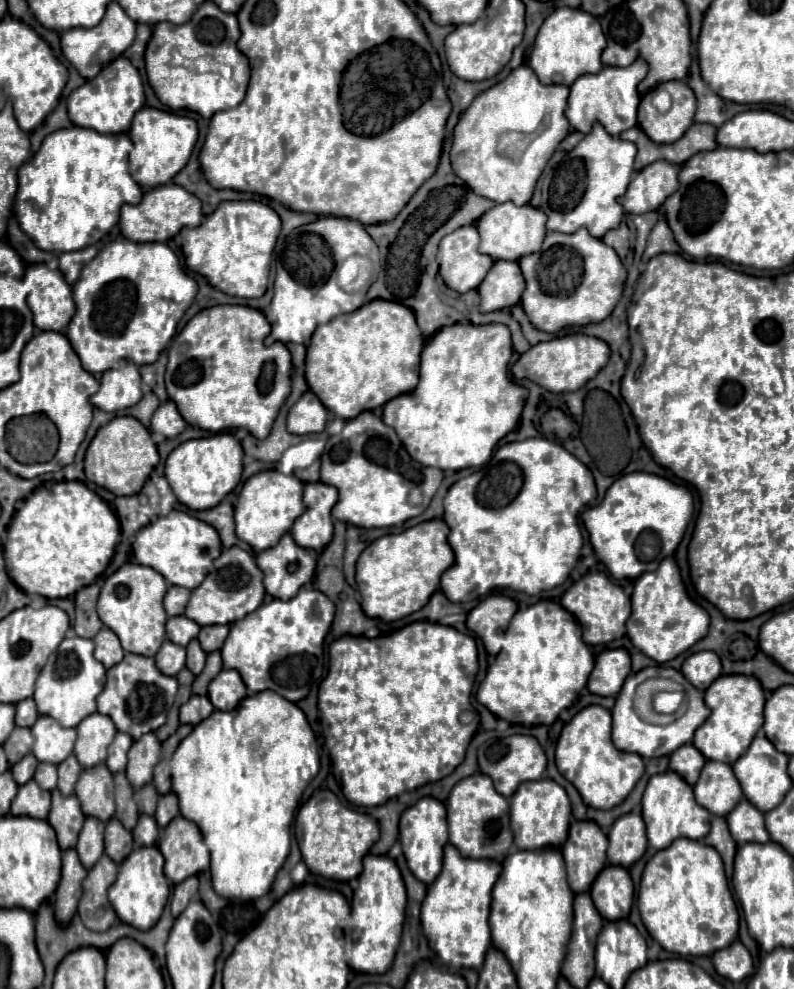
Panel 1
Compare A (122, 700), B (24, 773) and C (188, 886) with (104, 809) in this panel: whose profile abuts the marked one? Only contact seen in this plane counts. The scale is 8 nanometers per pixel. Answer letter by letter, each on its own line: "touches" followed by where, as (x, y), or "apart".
A: apart
B: apart
C: apart

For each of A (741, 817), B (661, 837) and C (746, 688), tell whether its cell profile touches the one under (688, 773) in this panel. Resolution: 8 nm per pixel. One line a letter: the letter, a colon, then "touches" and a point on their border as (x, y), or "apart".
A: apart
B: touches (681, 777)
C: touches (698, 750)

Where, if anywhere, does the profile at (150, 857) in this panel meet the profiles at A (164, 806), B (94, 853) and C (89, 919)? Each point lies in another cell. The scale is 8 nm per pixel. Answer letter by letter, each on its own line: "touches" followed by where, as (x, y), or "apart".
A: apart
B: apart
C: touches (109, 899)

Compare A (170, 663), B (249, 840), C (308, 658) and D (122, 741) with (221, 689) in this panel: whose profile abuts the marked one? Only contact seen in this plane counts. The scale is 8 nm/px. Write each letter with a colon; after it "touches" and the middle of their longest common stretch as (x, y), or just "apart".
A: apart
B: touches (234, 708)
C: touches (241, 677)
D: apart

